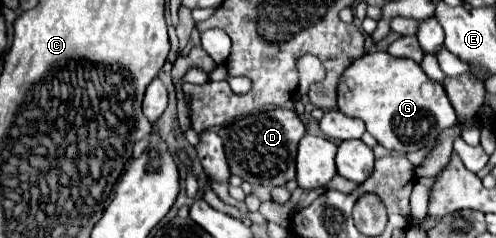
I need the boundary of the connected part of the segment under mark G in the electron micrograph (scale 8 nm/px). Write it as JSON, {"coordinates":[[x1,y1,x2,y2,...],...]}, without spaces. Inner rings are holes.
{"coordinates":[[372,52,356,58,350,62,350,66,342,72,342,78,338,78,338,110,346,116,360,118,366,124,366,130,388,150,396,150,402,154,416,152,424,146,430,146,436,142,436,122,442,122,444,116,444,130,454,126,456,112,444,92,444,86,438,82,432,82,422,68,414,60,396,58,388,52]]}

